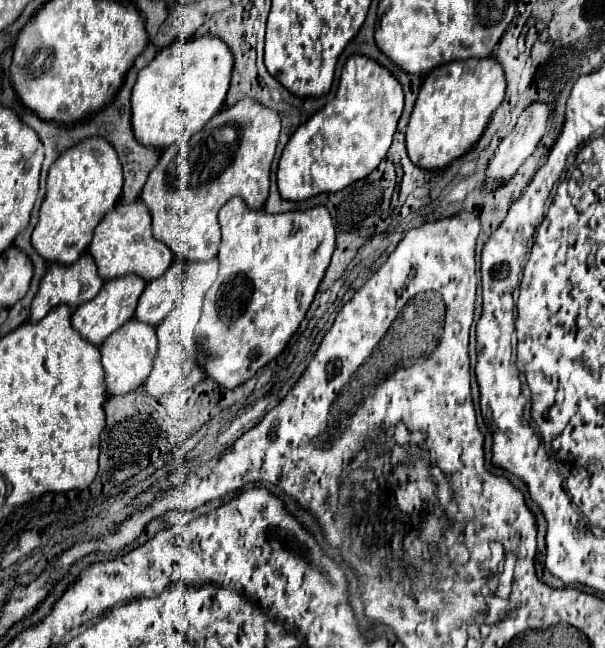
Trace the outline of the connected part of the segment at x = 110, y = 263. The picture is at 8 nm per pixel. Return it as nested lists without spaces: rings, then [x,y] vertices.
[[[142,199],[130,203],[118,203],[94,229],[94,239],[88,247],[88,253],[94,257],[98,273],[102,279],[114,279],[126,273],[136,273],[144,281],[152,281],[162,277],[166,269],[174,263],[174,253],[162,241],[152,235],[152,217],[146,211]]]

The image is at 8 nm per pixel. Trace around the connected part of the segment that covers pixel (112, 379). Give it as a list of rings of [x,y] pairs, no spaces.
[[[130,319],[126,325],[116,329],[102,343],[102,347],[100,347],[102,367],[106,373],[106,385],[108,385],[110,395],[126,395],[126,393],[138,389],[146,381],[146,377],[152,371],[152,361],[158,353],[156,343],[158,343],[156,341],[156,327],[146,325],[144,321],[138,321],[138,319]]]

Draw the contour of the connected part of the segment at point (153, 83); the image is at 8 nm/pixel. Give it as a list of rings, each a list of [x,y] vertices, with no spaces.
[[[194,37],[176,41],[160,49],[150,65],[138,71],[132,89],[132,129],[142,145],[166,149],[172,143],[188,143],[224,105],[230,75],[232,53],[218,37]]]

